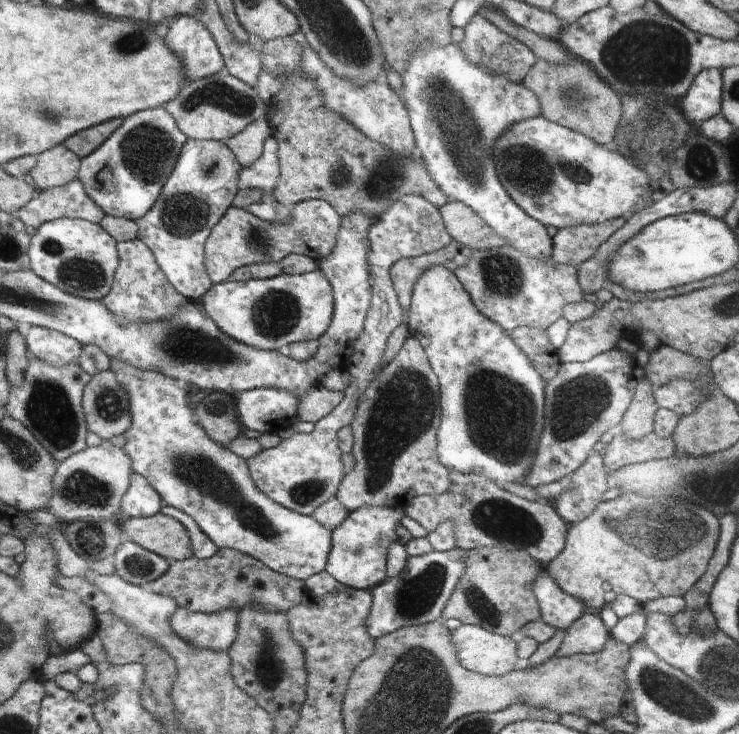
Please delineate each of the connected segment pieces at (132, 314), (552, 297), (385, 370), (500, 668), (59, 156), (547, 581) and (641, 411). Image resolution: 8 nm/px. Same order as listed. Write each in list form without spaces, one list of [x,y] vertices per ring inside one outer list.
[[[140,239],[120,241],[116,243],[120,264],[112,281],[110,292],[101,300],[102,304],[114,314],[120,326],[136,324],[136,322],[156,322],[168,320],[170,316],[180,312],[180,306],[189,300],[178,294],[172,284],[166,280],[164,272],[156,264],[154,254]]]
[[[510,245],[474,250],[468,264],[454,270],[476,310],[511,333],[515,328],[548,328],[564,314],[564,306],[584,301],[577,268],[549,258],[530,258]]]
[[[409,335],[404,346],[402,346],[402,350],[400,350],[392,360],[389,360],[386,366],[382,366],[382,370],[376,374],[376,378],[366,386],[364,396],[360,398],[360,402],[358,402],[358,406],[356,406],[356,416],[354,416],[354,420],[352,420],[352,424],[349,426],[352,429],[354,436],[354,444],[350,453],[354,457],[355,462],[353,468],[349,472],[346,472],[339,484],[337,493],[335,494],[338,500],[340,500],[351,513],[362,506],[376,506],[376,508],[378,508],[378,506],[404,508],[412,498],[416,498],[417,496],[440,496],[440,494],[448,492],[448,490],[450,490],[449,472],[442,466],[442,464],[440,464],[440,462],[438,462],[438,456],[436,456],[436,444],[438,444],[436,432],[438,432],[438,428],[440,428],[440,418],[442,418],[442,414],[440,408],[440,386],[438,378],[436,374],[434,374],[434,370],[432,370],[432,366],[430,366],[430,360],[428,360],[424,348],[420,346],[420,342],[418,342],[414,336]]]
[[[476,625],[458,626],[450,630],[451,641],[456,646],[456,658],[462,668],[490,676],[506,676],[517,670],[518,644],[517,637],[504,637],[488,632],[485,628]]]
[[[62,145],[38,155],[37,166],[30,172],[39,190],[61,187],[78,179],[81,160]]]
[[[539,568],[532,588],[539,604],[541,619],[546,624],[558,630],[566,630],[574,620],[578,620],[584,614],[586,609],[584,602],[580,598],[562,592],[552,582],[546,568]]]
[[[642,377],[637,381],[636,394],[632,398],[626,414],[622,416],[619,430],[623,431],[630,438],[642,438],[650,433],[654,426],[654,417],[659,406],[654,398],[652,382],[648,378]]]

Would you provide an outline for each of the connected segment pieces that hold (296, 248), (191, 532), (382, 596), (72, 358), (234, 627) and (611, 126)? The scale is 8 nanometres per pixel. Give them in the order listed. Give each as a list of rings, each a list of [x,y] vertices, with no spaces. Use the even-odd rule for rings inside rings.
[[[322,199],[300,201],[293,205],[292,218],[288,224],[264,222],[246,209],[230,206],[226,214],[212,228],[204,244],[204,266],[212,285],[226,281],[230,274],[249,264],[279,263],[285,256],[296,253],[313,258],[326,258],[334,244],[342,224],[342,217],[328,202]]]
[[[164,504],[160,509],[160,513],[170,516],[174,518],[174,520],[178,520],[178,522],[188,530],[188,536],[190,536],[190,542],[192,542],[192,552],[194,552],[194,557],[202,559],[210,558],[218,552],[216,544],[214,544],[213,540],[210,540],[210,538],[200,530],[200,526],[194,522],[192,516],[178,510],[177,508]]]
[[[454,547],[444,552],[432,551],[421,556],[411,556],[406,560],[404,570],[396,578],[388,578],[369,589],[372,606],[368,612],[366,626],[370,630],[370,636],[376,639],[408,626],[422,626],[440,619],[454,587],[466,572],[464,554],[472,549]]]
[[[29,326],[23,332],[29,354],[52,366],[70,366],[80,357],[83,345],[71,336],[44,327]]]
[[[234,606],[222,612],[206,614],[180,607],[172,614],[170,626],[180,638],[198,648],[228,652],[238,636],[240,611],[240,608]]]
[[[572,57],[572,62],[554,64],[537,60],[524,78],[524,86],[538,98],[540,114],[549,120],[592,138],[596,144],[609,149],[616,148],[616,128],[622,120],[621,96],[604,82],[592,64]]]

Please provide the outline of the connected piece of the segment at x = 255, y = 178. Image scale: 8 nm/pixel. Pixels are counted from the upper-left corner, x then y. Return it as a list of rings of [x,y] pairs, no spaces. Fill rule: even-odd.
[[[271,134],[266,138],[263,153],[254,164],[248,168],[241,168],[238,174],[239,189],[257,189],[266,192],[272,191],[280,176],[280,163],[278,158],[278,141]]]

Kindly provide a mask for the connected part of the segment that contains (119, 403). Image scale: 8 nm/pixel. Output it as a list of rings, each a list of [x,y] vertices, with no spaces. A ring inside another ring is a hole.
[[[107,369],[91,376],[81,398],[87,430],[109,441],[130,428],[128,394],[116,380],[116,374]]]

